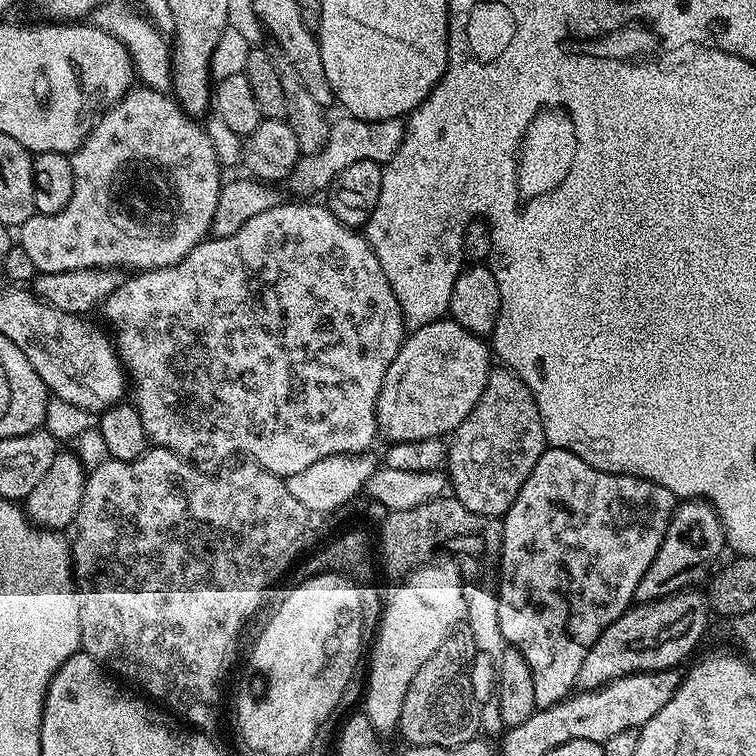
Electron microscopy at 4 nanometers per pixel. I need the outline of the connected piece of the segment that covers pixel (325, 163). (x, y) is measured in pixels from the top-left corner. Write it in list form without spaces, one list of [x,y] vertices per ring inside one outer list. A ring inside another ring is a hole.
[[[345,115],[344,120],[340,120],[331,125],[328,129],[326,146],[322,146],[320,152],[315,152],[309,156],[301,155],[299,162],[294,166],[294,170],[288,175],[286,187],[293,192],[296,198],[312,198],[315,192],[323,193],[333,178],[346,166],[354,166],[354,162],[359,160],[372,160],[378,165],[385,165],[388,160],[394,158],[394,154],[402,146],[406,124],[403,119],[395,120],[386,118],[385,120],[359,120],[356,116]]]

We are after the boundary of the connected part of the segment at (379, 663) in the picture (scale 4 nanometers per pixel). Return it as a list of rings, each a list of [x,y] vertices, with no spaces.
[[[433,562],[422,568],[413,568],[392,592],[384,617],[380,620],[380,633],[372,648],[372,661],[368,664],[368,689],[364,692],[362,715],[374,726],[377,736],[386,738],[400,727],[402,702],[406,690],[414,682],[414,674],[446,642],[450,633],[457,631],[458,622],[465,619],[464,589],[466,580],[452,564]]]

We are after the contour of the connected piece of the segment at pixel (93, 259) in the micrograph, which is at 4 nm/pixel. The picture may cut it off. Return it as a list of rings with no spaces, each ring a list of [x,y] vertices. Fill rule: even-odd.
[[[143,86],[133,87],[115,106],[108,109],[95,126],[88,131],[88,137],[81,142],[79,148],[71,153],[72,165],[78,174],[74,194],[70,194],[70,202],[66,202],[66,210],[58,210],[58,214],[30,217],[18,229],[18,246],[30,254],[37,273],[61,272],[62,270],[82,270],[83,268],[118,268],[127,270],[147,270],[149,268],[165,268],[186,258],[194,246],[209,239],[212,231],[212,219],[222,185],[222,165],[218,162],[218,154],[214,152],[214,142],[210,142],[208,129],[203,123],[197,122],[187,112],[180,109],[179,104],[167,92],[159,92]]]

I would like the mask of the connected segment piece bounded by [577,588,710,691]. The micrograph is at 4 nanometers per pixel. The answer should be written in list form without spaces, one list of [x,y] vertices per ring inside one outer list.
[[[694,588],[684,589],[665,599],[636,604],[610,624],[586,654],[579,670],[577,685],[588,691],[600,688],[631,673],[659,672],[676,668],[699,644],[710,617],[707,595]]]

